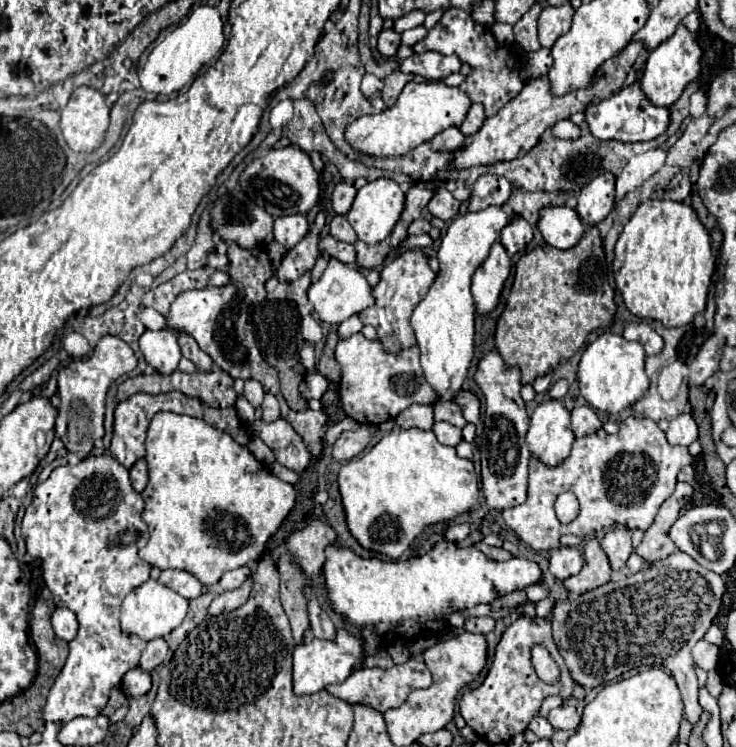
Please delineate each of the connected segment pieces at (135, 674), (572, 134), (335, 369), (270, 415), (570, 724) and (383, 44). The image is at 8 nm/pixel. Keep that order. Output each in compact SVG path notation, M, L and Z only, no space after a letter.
M135 667L135 669L129 669L121 681L121 691L127 695L127 697L139 697L139 695L145 695L147 691L151 689L151 675L141 669L141 667Z
M569 119L559 121L551 131L553 131L553 137L557 139L579 139L581 137L581 127L571 123Z
M335 329L327 335L327 341L325 341L325 349L323 349L323 355L317 363L317 371L331 383L339 383L341 381L341 369L339 369L339 363L335 361L335 345L337 345L339 337L335 333Z
M271 393L265 395L261 409L263 409L263 421L265 423L271 423L271 421L279 419L279 403L277 403L277 399Z
M563 703L561 707L551 709L551 713L549 713L549 723L551 723L555 729L569 729L569 731L573 731L573 729L579 727L581 717L579 717L579 713L577 713L577 709L575 709L573 705Z
M385 29L379 35L377 49L381 51L381 55L393 57L397 53L397 49L399 49L399 43L401 43L401 33L397 33L395 29Z

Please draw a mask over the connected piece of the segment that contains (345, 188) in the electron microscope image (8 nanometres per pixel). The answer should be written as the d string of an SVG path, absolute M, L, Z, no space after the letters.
M337 183L335 191L331 195L331 205L333 205L333 213L335 215L345 215L351 209L351 203L355 199L355 187L347 185L347 183Z

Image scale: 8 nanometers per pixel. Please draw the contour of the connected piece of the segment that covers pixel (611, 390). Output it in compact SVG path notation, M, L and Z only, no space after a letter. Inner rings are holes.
M605 333L599 335L593 343L587 345L587 349L581 355L577 369L577 381L581 395L585 401L605 413L619 413L639 401L643 393L649 389L649 379L643 369L645 363L645 351L643 345L637 341L625 341L621 335Z

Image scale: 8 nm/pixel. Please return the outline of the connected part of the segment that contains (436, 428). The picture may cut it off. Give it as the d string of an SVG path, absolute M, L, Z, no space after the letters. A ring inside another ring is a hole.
M435 423L431 431L435 433L435 437L437 437L443 445L449 445L449 447L457 447L457 445L461 443L461 439L463 439L461 429L453 427L451 423Z

